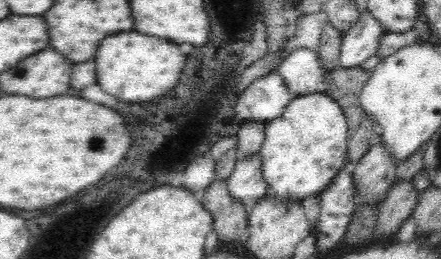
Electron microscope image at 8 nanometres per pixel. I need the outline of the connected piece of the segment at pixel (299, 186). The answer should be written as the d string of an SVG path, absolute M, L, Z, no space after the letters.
M325 92L300 94L291 99L279 116L265 123L265 140L259 155L269 194L281 201L301 201L304 196L323 192L339 169L350 163L347 133L343 109Z

